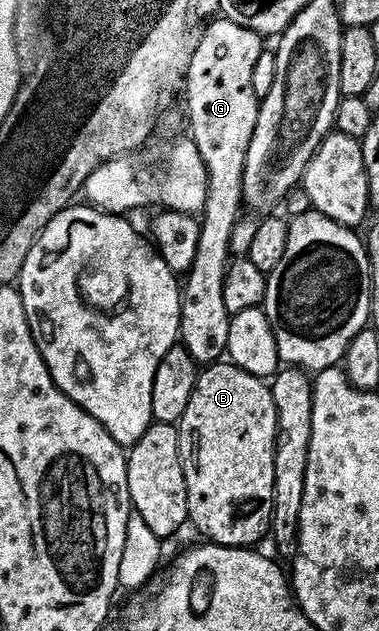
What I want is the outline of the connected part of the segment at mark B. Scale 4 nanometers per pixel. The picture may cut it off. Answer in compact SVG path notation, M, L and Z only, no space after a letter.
M214 362L198 371L191 398L175 427L187 486L188 523L194 524L205 535L202 537L212 543L229 544L232 548L253 546L256 540L266 539L273 509L273 451L277 441L277 411L272 387L262 377L247 374L247 370L232 362Z

